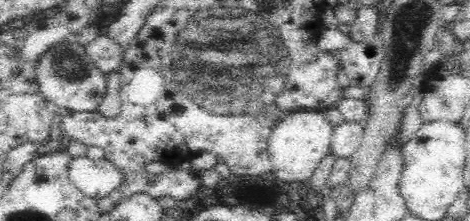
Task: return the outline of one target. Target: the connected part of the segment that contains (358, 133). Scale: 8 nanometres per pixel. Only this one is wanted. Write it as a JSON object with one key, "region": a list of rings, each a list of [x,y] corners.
{"region":[[[343,121],[334,126],[330,144],[330,154],[336,159],[350,159],[361,146],[364,135],[364,121]]]}

